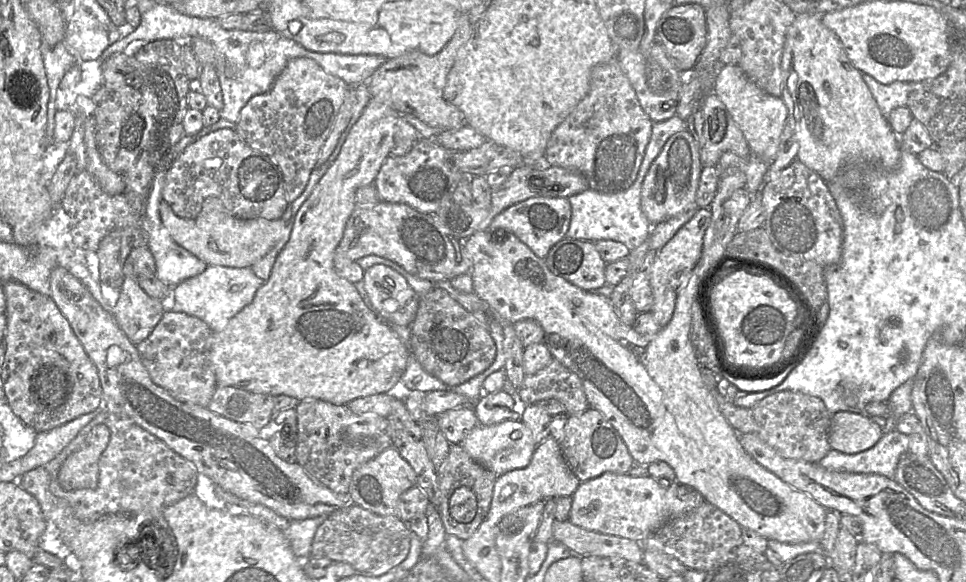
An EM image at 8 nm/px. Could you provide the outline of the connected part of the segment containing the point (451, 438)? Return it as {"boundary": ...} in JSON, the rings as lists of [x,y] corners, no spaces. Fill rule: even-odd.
{"boundary":[[[469,406],[443,412],[436,420],[440,431],[451,445],[459,445],[479,424],[474,409]]]}

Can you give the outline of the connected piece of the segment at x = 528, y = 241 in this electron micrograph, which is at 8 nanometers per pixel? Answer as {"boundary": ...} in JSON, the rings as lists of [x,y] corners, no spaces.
{"boundary":[[[530,197],[496,215],[484,230],[503,229],[524,243],[537,257],[545,259],[549,250],[566,236],[571,219],[571,206],[567,198]]]}

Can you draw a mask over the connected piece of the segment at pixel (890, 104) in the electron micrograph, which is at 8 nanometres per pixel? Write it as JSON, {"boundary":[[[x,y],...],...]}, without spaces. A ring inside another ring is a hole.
{"boundary":[[[862,73],[861,76],[885,119],[893,109],[907,106],[909,83],[896,81],[885,85],[866,73]]]}

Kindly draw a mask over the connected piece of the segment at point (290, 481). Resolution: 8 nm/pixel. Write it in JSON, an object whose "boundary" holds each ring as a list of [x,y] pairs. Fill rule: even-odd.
{"boundary":[[[57,267],[50,274],[50,297],[63,313],[79,339],[87,355],[97,368],[102,387],[102,399],[108,411],[117,412],[133,420],[143,429],[163,441],[177,454],[190,461],[198,474],[204,474],[224,490],[251,502],[264,505],[289,521],[304,520],[321,515],[330,515],[353,504],[349,495],[334,493],[313,480],[298,464],[290,464],[279,458],[269,443],[260,437],[250,424],[229,420],[207,408],[180,401],[156,385],[143,366],[137,346],[119,327],[114,315],[105,310],[87,287],[67,269]]]}

